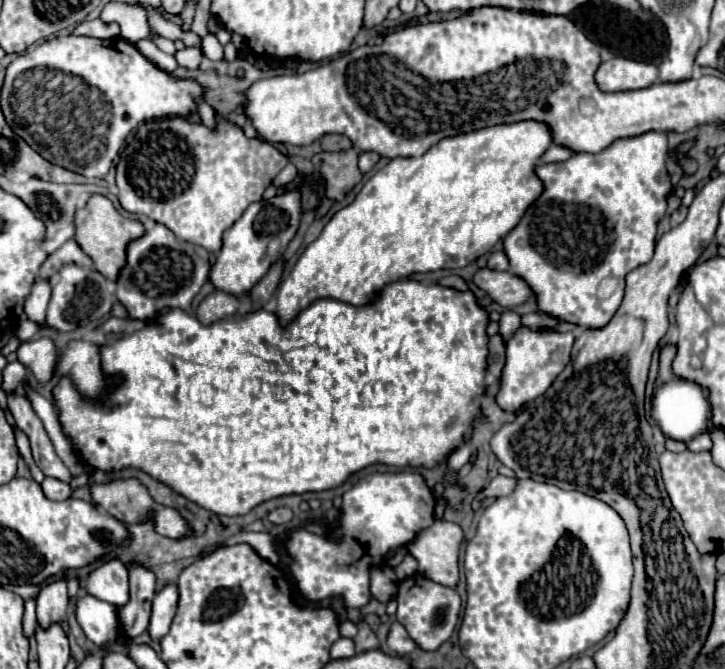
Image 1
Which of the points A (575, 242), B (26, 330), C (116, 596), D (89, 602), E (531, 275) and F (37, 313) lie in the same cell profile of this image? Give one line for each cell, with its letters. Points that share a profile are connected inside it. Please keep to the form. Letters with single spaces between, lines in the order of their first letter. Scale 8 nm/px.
A E
B
C
D
F

